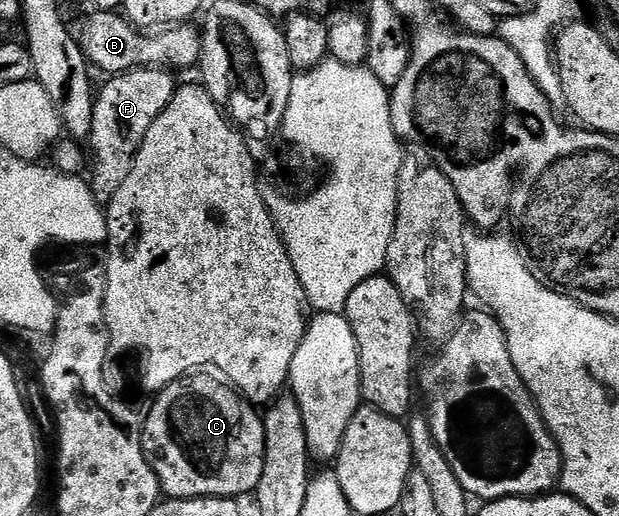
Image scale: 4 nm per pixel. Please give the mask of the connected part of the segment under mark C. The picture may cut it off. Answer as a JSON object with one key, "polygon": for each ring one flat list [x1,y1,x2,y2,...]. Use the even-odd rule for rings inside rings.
{"polygon":[[194,373,189,377,178,379,175,383,169,383,163,391,157,392,154,404,150,407,150,416,147,414,144,419,144,447,148,452,150,464,154,466,154,472,162,481,162,490,171,499,200,499,203,497,243,497,249,493,257,492,258,482,264,473,264,425,262,424,263,416,256,412,255,404,247,403,241,394,233,386,225,382,217,383,214,379,209,379,209,374]]}

